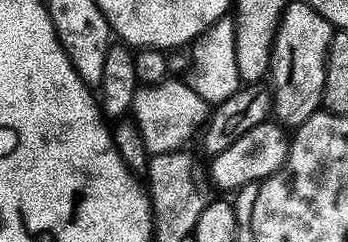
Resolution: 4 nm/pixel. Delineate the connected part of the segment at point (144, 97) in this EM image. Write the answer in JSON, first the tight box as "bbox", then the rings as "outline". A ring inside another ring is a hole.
{"bbox":[132,80,211,156],"outline":[[[166,80],[163,83],[151,87],[142,87],[134,98],[132,115],[135,125],[140,130],[142,139],[147,145],[147,153],[151,156],[160,153],[161,148],[164,151],[180,151],[191,138],[191,136],[200,133],[200,130],[208,123],[211,117],[211,106],[208,99],[202,97],[192,85],[185,85],[181,82]],[[160,140],[161,148],[155,145]]]}

